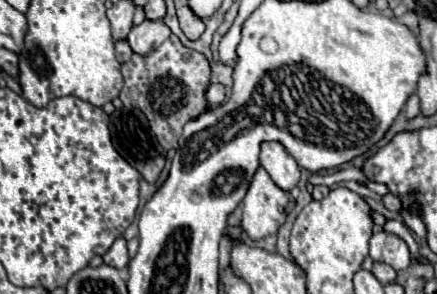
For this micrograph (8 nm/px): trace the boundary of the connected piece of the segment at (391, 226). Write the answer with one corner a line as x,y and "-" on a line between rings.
386,219
384,229
386,229
388,233
394,233
394,235
398,235
400,239
404,239
404,241
406,241
406,245
410,247
412,255
420,259
420,253
418,253
418,243
414,241
414,237
412,237
410,229
408,229
408,227
406,227
402,221
396,221
396,219

